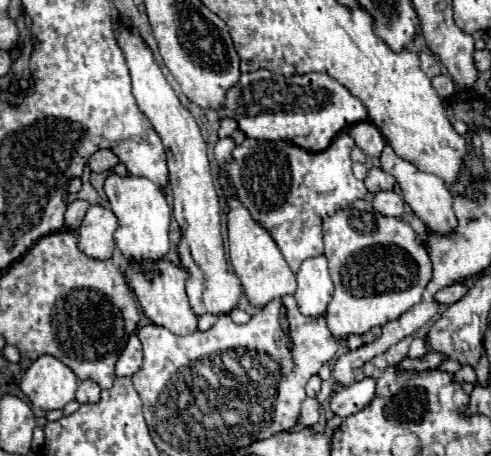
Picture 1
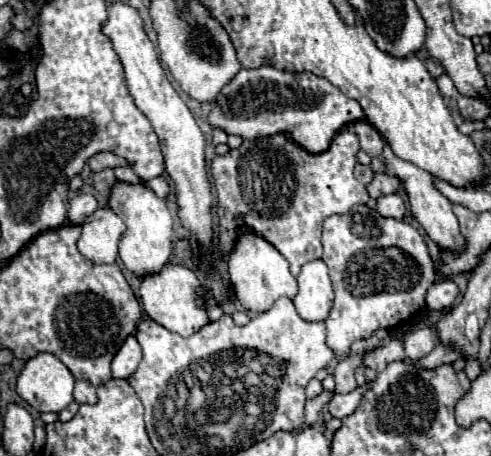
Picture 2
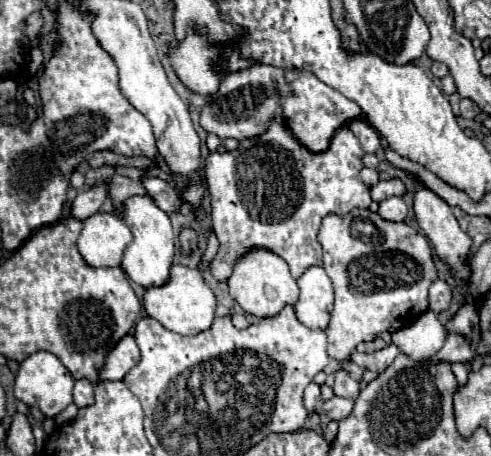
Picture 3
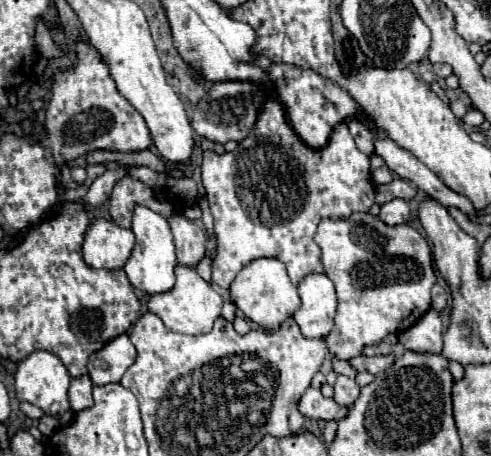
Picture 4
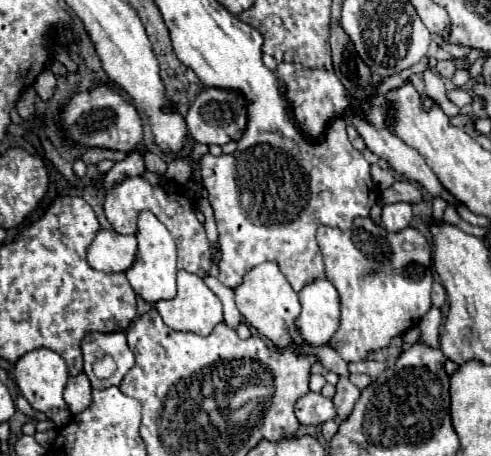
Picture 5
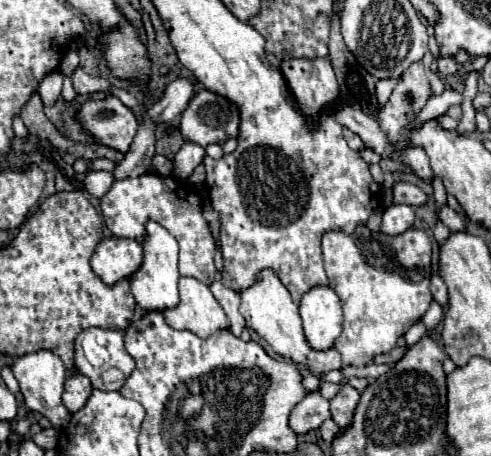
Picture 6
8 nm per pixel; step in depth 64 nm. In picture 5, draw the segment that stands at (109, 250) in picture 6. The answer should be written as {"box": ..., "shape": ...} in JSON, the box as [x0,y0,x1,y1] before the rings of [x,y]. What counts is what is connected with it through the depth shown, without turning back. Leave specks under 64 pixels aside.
{"box":[86,228,136,272],"shape":[[[100,228],[88,246],[86,260],[92,268],[102,272],[126,272],[136,258],[136,236],[118,234]]]}

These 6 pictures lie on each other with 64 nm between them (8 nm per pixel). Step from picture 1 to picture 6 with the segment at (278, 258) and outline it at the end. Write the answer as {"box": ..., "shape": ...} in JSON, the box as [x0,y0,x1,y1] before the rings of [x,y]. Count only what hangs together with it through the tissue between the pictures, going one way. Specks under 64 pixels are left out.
{"box":[240,268,342,372],"shape":[[[264,268],[258,272],[258,280],[240,292],[240,314],[246,320],[246,326],[256,330],[272,348],[276,354],[308,366],[312,372],[330,372],[330,370],[342,370],[342,358],[334,348],[328,350],[314,350],[308,346],[306,336],[302,332],[302,320],[298,314],[298,304],[292,300],[288,288],[280,282],[278,274],[272,268]]]}

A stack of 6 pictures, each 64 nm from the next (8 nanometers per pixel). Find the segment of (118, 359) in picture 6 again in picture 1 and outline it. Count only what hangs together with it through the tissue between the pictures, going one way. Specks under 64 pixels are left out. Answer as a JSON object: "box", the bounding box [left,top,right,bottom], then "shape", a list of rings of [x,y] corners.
{"box":[116,334,144,376],"shape":[[[132,334],[126,348],[124,348],[124,352],[122,352],[122,356],[120,356],[120,360],[118,360],[118,364],[116,364],[116,376],[136,374],[140,370],[140,366],[142,366],[142,360],[144,360],[142,344],[140,344],[138,336]]]}

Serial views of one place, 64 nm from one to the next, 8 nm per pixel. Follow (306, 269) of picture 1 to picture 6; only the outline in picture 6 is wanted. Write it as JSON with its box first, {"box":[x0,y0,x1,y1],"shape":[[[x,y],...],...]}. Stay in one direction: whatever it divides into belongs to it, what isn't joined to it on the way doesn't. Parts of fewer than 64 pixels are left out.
{"box":[300,286,342,348],"shape":[[[314,286],[300,300],[300,316],[306,340],[312,348],[332,348],[342,328],[340,298],[330,286]]]}

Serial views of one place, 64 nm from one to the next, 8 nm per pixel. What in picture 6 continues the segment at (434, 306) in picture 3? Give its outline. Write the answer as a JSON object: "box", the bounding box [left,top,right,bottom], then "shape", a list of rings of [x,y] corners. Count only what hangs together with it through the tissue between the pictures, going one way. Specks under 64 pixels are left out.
{"box":[430,274,448,306],"shape":[[[434,274],[434,276],[432,276],[430,290],[432,290],[434,300],[436,300],[440,306],[444,306],[444,304],[448,302],[448,292],[446,292],[446,286],[444,286],[444,282],[442,282],[442,278],[440,278],[438,274]]]}

